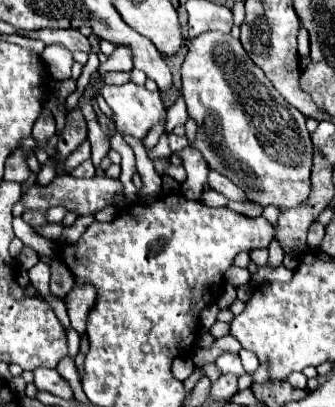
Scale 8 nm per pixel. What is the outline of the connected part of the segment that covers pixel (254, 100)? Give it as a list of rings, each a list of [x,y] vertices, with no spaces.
[[[206,32],[194,38],[182,64],[182,94],[188,114],[198,120],[198,132],[190,146],[200,150],[216,172],[236,182],[252,202],[286,210],[308,198],[314,148],[306,146],[306,118],[278,94],[262,68],[250,60],[240,40],[222,32]]]

